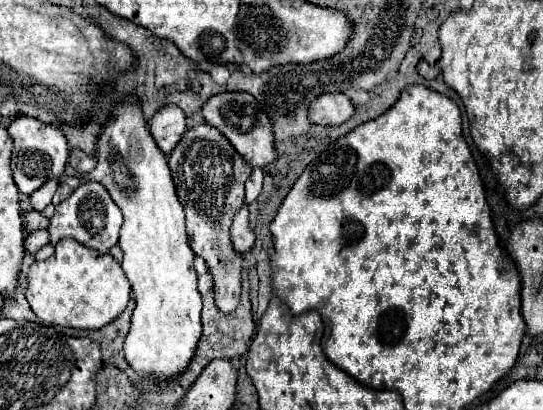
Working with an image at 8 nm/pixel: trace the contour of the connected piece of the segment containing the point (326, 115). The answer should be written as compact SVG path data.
M323 93L309 105L309 119L315 125L341 125L353 115L355 107L343 93Z

